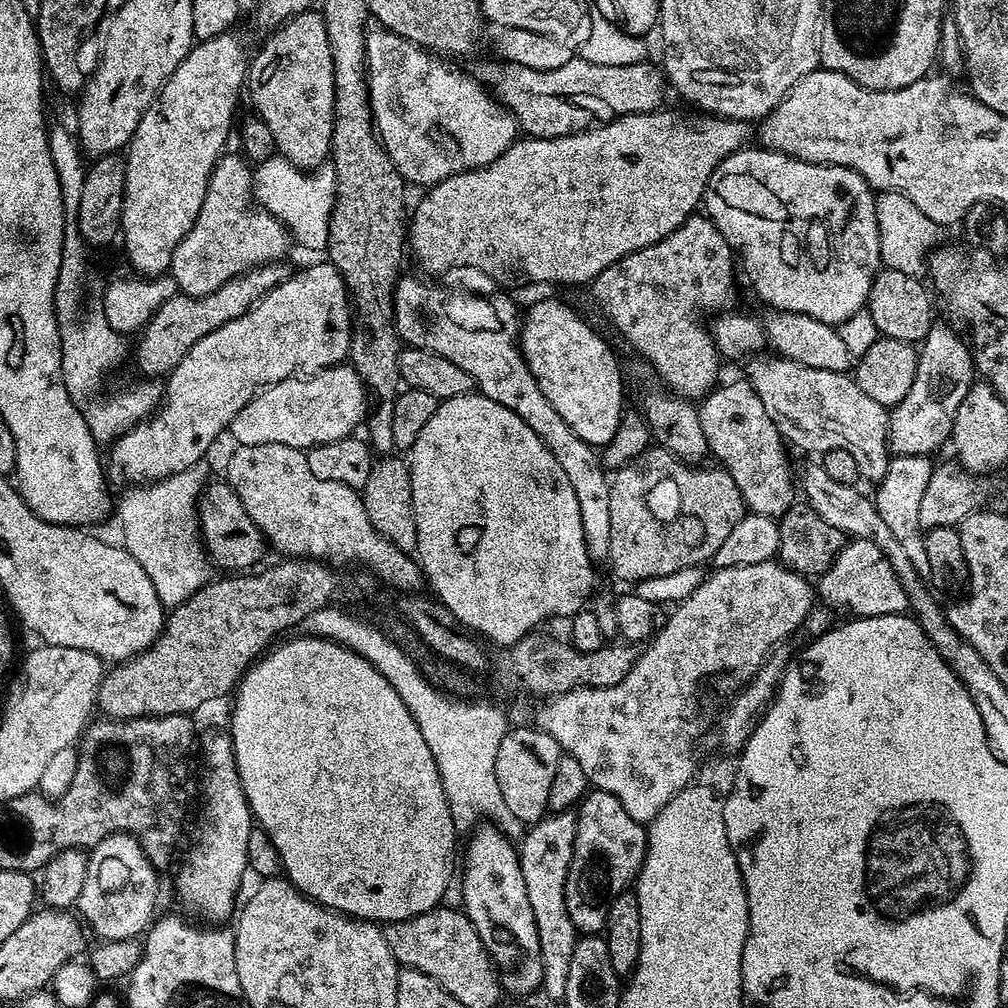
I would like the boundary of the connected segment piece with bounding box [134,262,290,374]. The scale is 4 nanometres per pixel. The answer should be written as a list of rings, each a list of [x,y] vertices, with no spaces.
[[[277,262],[274,264],[261,264],[258,268],[252,268],[249,272],[244,272],[236,276],[230,282],[218,286],[214,294],[205,296],[185,296],[176,295],[168,301],[162,302],[161,306],[152,315],[152,319],[143,326],[139,335],[140,345],[134,348],[134,352],[140,355],[140,360],[152,372],[167,374],[186,358],[190,346],[206,334],[218,330],[226,322],[234,322],[242,314],[246,314],[265,296],[274,286],[278,286],[290,275],[290,268],[287,263]]]

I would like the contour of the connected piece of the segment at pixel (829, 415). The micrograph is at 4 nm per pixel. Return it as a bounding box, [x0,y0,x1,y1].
[746,358,890,481]

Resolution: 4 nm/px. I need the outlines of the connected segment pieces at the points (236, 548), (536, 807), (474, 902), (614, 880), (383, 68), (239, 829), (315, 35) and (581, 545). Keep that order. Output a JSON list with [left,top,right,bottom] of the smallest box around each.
[[200,478,266,570],[494,726,561,825],[458,822,544,996],[566,790,648,934],[364,27,518,186],[176,728,254,922],[246,10,336,170],[406,390,597,646]]

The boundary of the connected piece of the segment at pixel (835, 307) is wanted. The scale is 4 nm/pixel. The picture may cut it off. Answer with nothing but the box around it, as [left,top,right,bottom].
[703,146,882,326]

